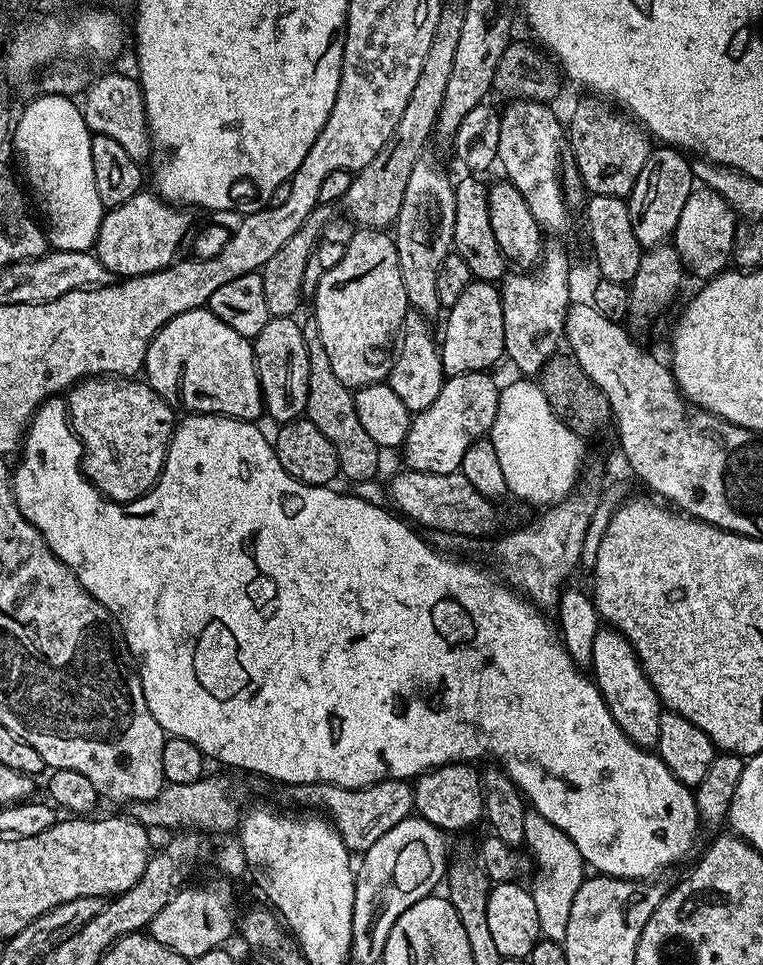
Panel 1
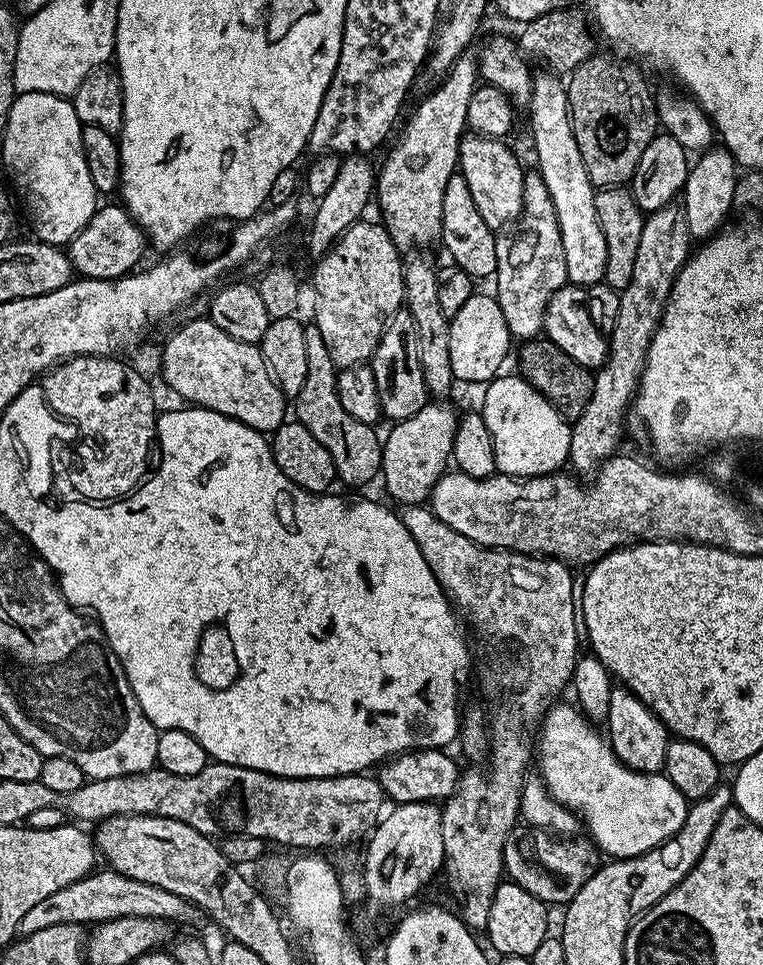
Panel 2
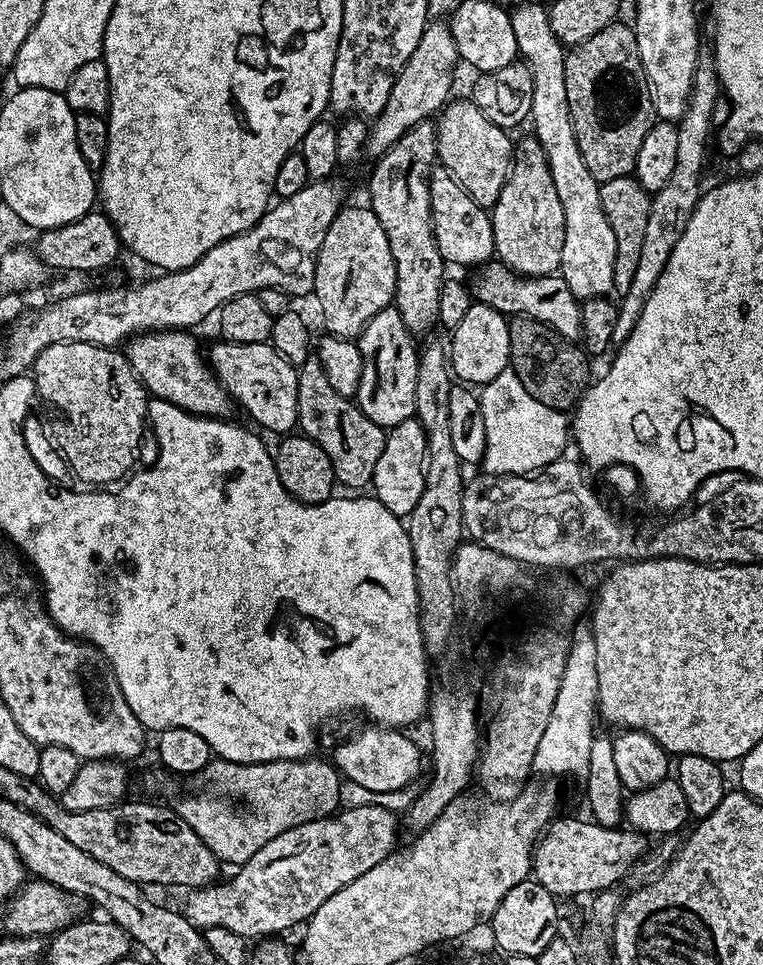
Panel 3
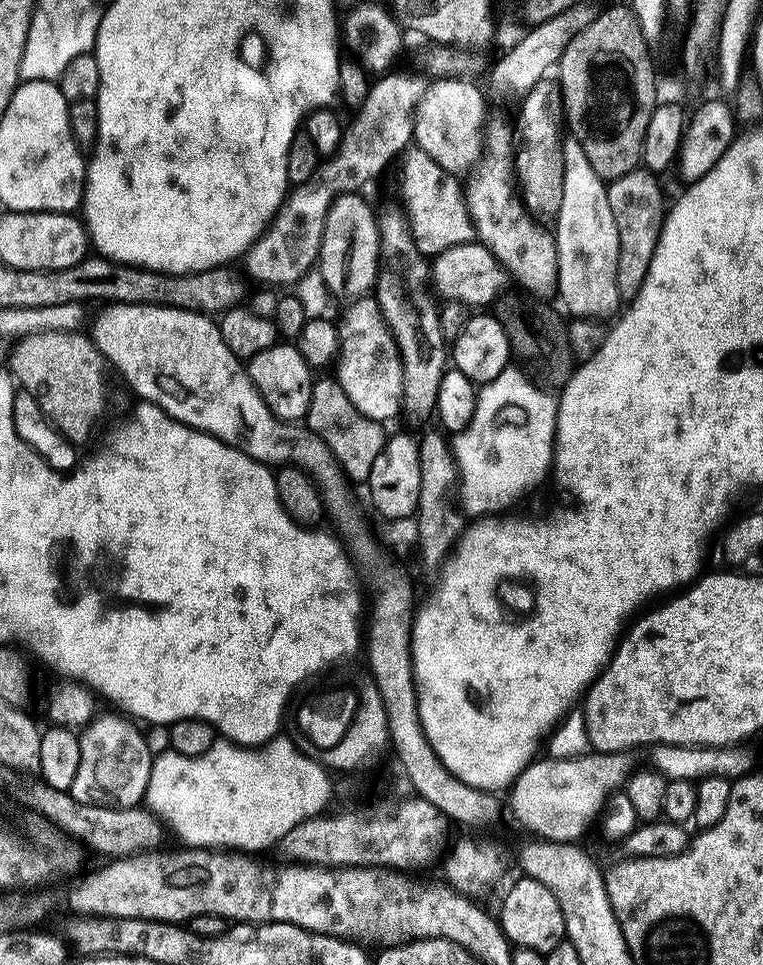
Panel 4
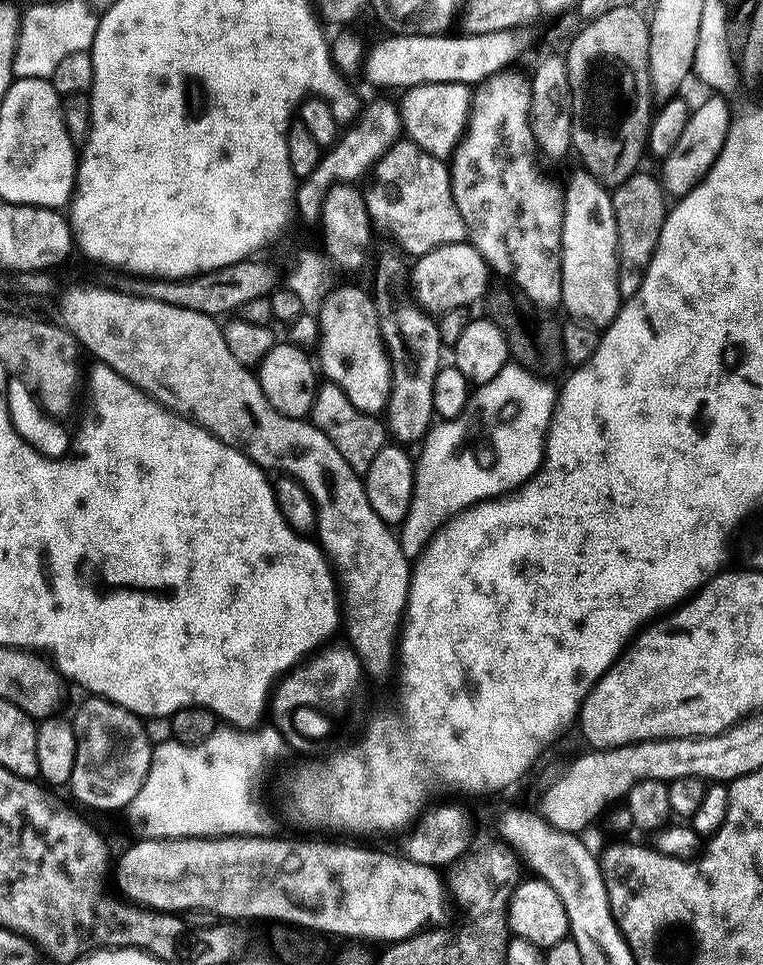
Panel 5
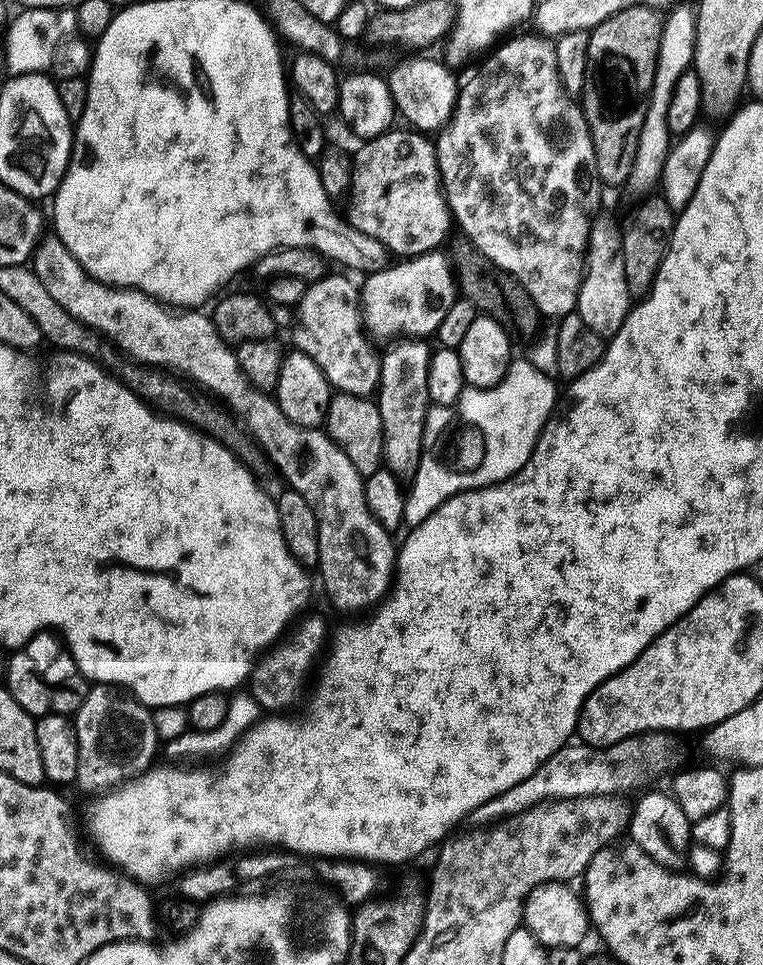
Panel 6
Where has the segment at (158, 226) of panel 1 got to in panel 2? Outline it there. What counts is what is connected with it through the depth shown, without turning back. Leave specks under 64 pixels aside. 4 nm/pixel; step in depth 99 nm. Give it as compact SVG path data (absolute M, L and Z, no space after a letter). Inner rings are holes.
M119 203L116 204L108 204L105 208L104 205L97 207L87 226L66 246L68 256L72 260L73 269L81 277L89 280L119 280L121 276L129 275L137 267L135 264L144 256L144 244L146 248L144 231L136 225L127 208Z

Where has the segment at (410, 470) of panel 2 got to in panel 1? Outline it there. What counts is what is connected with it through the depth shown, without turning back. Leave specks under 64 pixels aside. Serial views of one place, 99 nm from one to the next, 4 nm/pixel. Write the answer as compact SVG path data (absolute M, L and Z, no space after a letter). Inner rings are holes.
M467 372L464 376L448 376L442 390L438 390L438 398L426 406L426 410L415 413L412 425L402 445L404 460L413 472L429 472L430 474L450 474L461 471L460 463L470 450L475 440L485 439L494 426L494 418L498 414L498 398L500 388L491 380L488 372Z

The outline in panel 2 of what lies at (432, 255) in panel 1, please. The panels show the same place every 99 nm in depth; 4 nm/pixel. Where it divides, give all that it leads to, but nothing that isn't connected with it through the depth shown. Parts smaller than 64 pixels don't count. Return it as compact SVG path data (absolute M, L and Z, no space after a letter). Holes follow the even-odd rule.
M412 250L403 257L404 262L404 304L414 318L418 334L418 358L422 362L422 378L426 382L429 397L444 402L452 392L452 384L457 383L454 370L450 366L450 317L442 314L438 302L437 261L432 261L428 250Z

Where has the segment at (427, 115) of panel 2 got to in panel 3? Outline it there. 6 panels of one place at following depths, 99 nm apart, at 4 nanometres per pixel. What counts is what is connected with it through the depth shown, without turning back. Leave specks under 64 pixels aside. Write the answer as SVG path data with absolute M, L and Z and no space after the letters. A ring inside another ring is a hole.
M425 122L414 126L405 136L403 136L391 150L384 153L383 156L379 157L375 161L376 164L372 168L372 177L368 180L368 192L372 195L372 201L370 201L370 207L372 213L378 218L378 222L382 222L382 230L386 230L386 242L390 244L390 254L394 260L394 270L396 271L396 295L394 297L394 306L398 310L398 314L402 318L402 322L413 337L419 338L424 331L427 330L431 324L435 325L438 321L438 294L440 293L440 286L444 283L446 279L446 273L444 273L444 268L446 269L446 262L440 256L440 251L436 246L436 239L432 233L432 211L430 210L430 190L428 189L428 181L433 175L434 167L432 168L432 163L435 165L437 163L436 155L436 130L431 123Z

